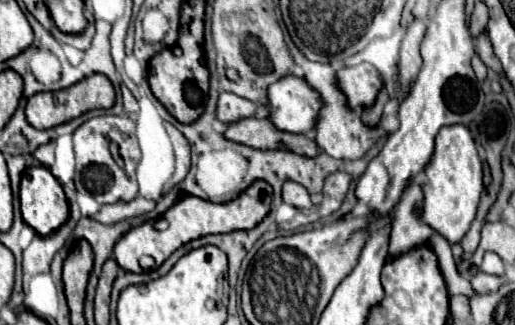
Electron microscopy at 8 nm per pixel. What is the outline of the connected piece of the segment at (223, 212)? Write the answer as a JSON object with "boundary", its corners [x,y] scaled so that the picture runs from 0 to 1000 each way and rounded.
{"boundary":[[[491,557],[476,588],[468,588],[464,606],[441,625],[410,625],[410,618],[398,618],[375,600],[359,600],[317,655],[317,668],[328,680],[328,698],[320,711],[305,711],[293,680],[282,680],[270,698],[258,698],[254,711],[247,711],[223,748],[219,791],[227,797],[235,828],[266,840],[266,803],[278,785],[293,785],[305,803],[305,815],[313,815],[355,748],[367,748],[394,723],[445,717],[460,705],[491,705],[522,655],[522,631],[526,631],[526,575],[515,557]]]}

